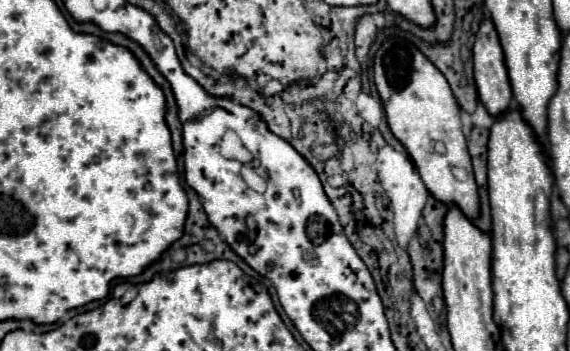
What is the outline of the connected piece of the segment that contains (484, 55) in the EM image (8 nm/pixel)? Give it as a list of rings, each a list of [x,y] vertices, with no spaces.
[[[490,20],[480,24],[474,42],[474,82],[478,98],[490,116],[498,118],[510,108],[512,90],[508,84],[508,70],[496,28]]]

